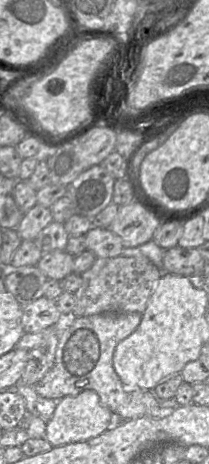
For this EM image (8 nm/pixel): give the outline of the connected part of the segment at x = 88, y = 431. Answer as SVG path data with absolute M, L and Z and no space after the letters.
M85 390L77 396L66 396L57 401L54 414L46 424L45 439L53 447L83 442L101 435L114 423L113 413L101 403L98 394Z

